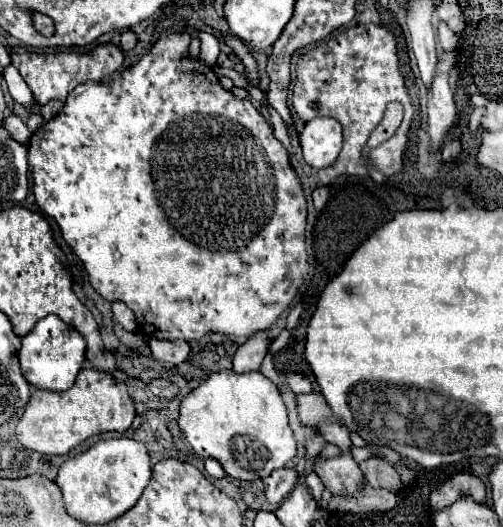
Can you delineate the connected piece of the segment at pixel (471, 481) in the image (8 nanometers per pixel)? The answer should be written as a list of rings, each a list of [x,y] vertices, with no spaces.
[[[458,473],[430,493],[430,507],[434,511],[440,511],[450,507],[460,497],[472,497],[476,503],[484,503],[486,501],[484,483],[470,473]]]

